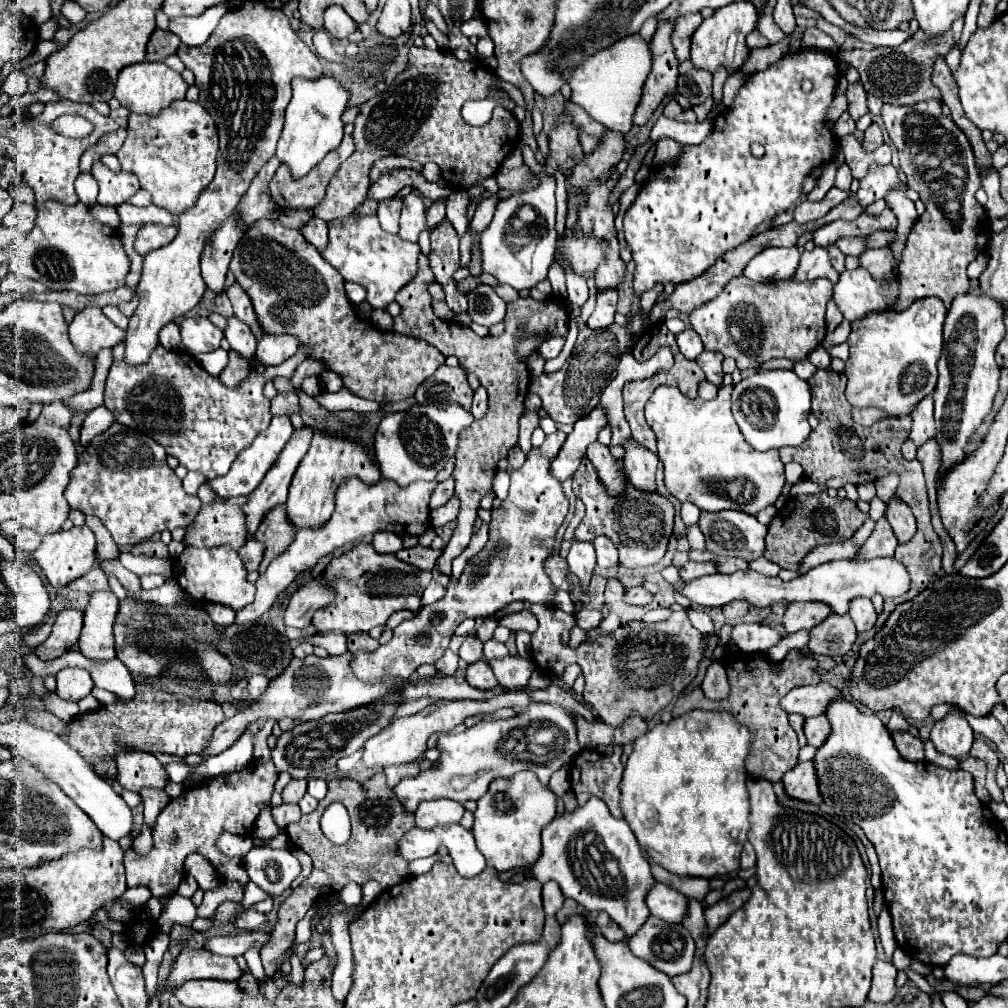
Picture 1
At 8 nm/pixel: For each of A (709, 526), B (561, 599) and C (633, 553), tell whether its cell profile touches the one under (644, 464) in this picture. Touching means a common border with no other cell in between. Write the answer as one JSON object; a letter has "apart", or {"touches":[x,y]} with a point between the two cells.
{"A":"apart","B":"apart","C":{"touches":[640,490]}}

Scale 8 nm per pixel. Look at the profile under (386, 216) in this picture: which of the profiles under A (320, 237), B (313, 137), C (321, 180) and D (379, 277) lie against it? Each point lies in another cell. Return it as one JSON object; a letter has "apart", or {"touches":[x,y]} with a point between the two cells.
{"A":"apart","B":"apart","C":"apart","D":{"touches":[382,227]}}

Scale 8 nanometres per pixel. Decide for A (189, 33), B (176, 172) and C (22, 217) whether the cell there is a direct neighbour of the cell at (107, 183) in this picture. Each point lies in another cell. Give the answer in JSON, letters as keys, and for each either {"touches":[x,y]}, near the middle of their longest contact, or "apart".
{"A":"apart","B":{"touches":[134,175]},"C":"apart"}

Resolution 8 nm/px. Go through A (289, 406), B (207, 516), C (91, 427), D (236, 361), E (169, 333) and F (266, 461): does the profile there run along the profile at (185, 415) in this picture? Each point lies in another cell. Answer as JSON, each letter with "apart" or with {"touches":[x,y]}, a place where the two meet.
{"A":{"touches":[269,409]},"B":"apart","C":{"touches":[110,411]},"D":{"touches":[231,387]},"E":{"touches":[171,349]},"F":{"touches":[241,451]}}

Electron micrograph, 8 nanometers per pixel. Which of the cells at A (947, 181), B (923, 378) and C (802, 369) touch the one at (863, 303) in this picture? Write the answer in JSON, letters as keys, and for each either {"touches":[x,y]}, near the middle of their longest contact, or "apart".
{"A":{"touches":[899,292]},"B":{"touches":[871,313]},"C":"apart"}

